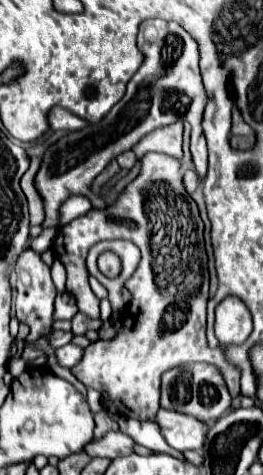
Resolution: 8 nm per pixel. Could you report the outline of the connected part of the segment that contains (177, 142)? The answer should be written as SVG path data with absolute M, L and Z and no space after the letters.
M177 121L177 123L171 123L171 125L167 125L167 127L155 129L155 131L151 131L149 135L145 135L145 137L133 147L133 151L137 153L137 157L141 157L141 155L147 153L147 151L159 151L159 153L167 153L167 155L171 155L171 157L181 159L181 157L183 157L181 143L183 143L183 123Z

